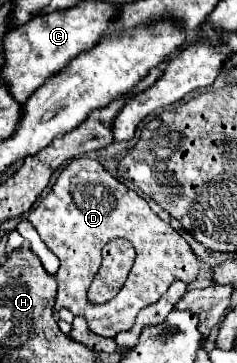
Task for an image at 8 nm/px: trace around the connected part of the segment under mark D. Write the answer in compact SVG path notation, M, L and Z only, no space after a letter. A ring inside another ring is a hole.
M89 157L73 159L61 169L57 183L37 203L37 207L29 211L27 221L61 261L59 271L53 275L57 281L55 313L65 307L73 315L85 317L91 331L97 335L115 337L117 333L131 329L137 313L155 303L175 279L191 283L199 273L197 257L181 233L159 219L143 197L117 181L101 163ZM117 237L129 239L137 249L135 265L129 271L123 289L111 301L93 305L87 299L87 289L99 269L101 249Z

